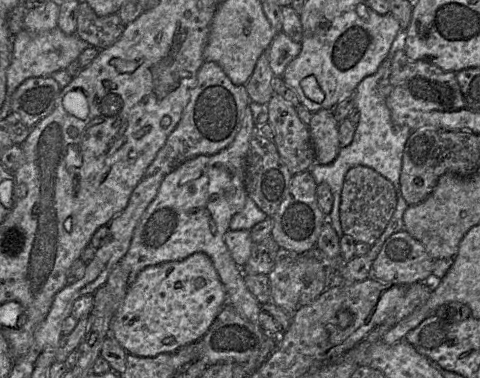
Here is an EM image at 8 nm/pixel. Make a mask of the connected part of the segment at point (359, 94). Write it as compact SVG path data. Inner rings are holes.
M396 37L389 56L380 64L378 70L374 74L363 78L354 91L354 107L359 111L359 121L356 124L352 142L348 146L340 148L337 157L332 163L328 165L315 163L309 169L317 185L326 184L330 187L333 203L327 220L339 238L344 235L340 223L339 208L344 177L348 170L357 165L367 166L392 183L397 198L396 208L381 236L370 246L367 256L371 261L375 260L382 245L392 234L404 230L403 214L409 206L401 194L399 181L404 146L412 131L407 126L396 126L392 123L391 113L386 105L386 100L379 94L377 89L378 82L381 78L389 78L391 58L397 48Z

